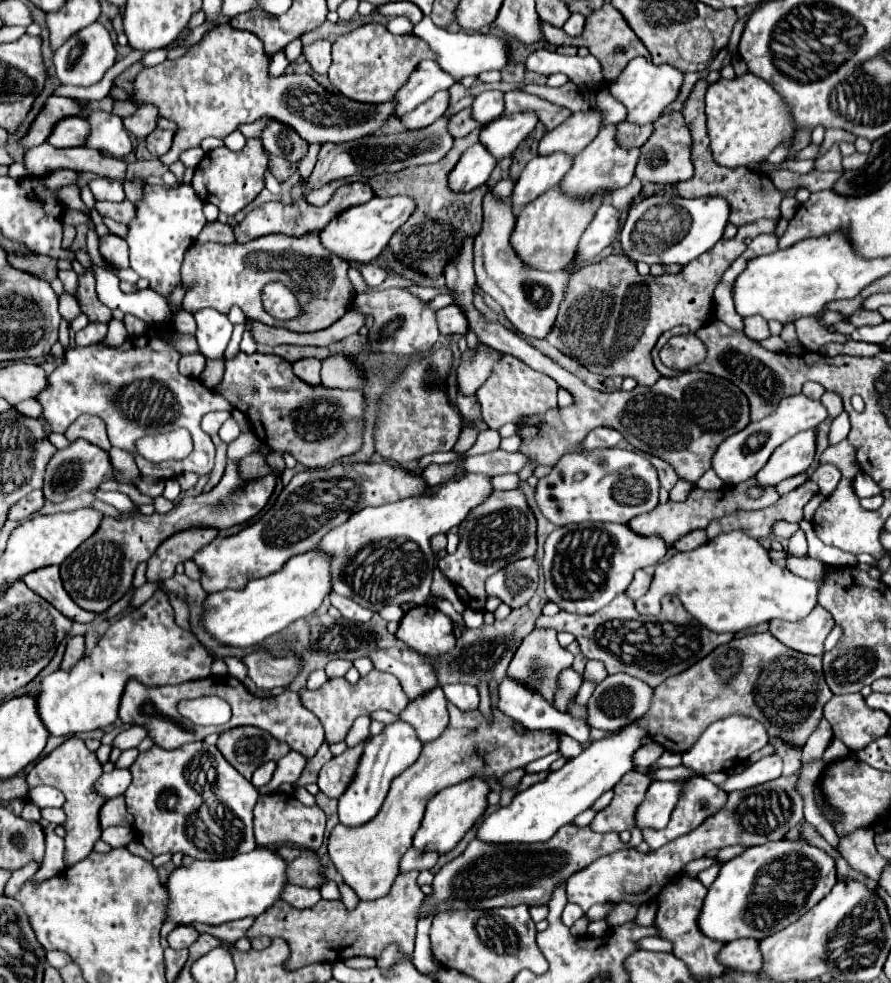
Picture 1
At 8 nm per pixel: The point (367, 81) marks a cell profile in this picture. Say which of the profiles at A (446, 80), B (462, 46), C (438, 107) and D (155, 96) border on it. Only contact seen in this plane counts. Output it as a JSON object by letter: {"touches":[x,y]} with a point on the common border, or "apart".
{"A":{"touches":[411,73]},"B":{"touches":[427,44]},"C":"apart","D":{"touches":[362,102]}}

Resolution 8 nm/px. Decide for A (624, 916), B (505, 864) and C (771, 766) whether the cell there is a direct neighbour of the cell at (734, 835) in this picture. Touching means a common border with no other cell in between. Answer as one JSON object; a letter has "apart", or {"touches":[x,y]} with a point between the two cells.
{"A":{"touches":[628,902]},"B":{"touches":[598,858]},"C":{"touches":[754,786]}}

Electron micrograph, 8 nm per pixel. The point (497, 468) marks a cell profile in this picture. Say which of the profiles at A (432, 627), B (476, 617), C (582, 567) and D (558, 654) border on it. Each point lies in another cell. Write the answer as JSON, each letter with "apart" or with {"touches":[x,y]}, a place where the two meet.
{"A":"apart","B":"apart","C":"apart","D":"apart"}

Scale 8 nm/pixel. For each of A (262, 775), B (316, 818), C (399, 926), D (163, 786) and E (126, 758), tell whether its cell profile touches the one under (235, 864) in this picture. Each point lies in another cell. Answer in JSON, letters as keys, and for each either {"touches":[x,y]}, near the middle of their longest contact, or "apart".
{"A":"apart","B":{"touches":[266,846]},"C":{"touches":[268,910]},"D":{"touches":[224,858]},"E":"apart"}

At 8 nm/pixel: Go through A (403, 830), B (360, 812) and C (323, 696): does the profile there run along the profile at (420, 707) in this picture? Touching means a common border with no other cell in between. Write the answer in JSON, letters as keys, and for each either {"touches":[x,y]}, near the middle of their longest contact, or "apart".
{"A":{"touches":[445,727]},"B":{"touches":[412,729]},"C":{"touches":[404,708]}}

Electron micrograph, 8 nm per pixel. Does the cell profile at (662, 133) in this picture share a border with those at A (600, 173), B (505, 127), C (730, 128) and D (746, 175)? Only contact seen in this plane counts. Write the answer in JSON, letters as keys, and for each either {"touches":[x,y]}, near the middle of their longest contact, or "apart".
{"A":{"touches":[637,161]},"B":"apart","C":"apart","D":{"touches":[690,150]}}

